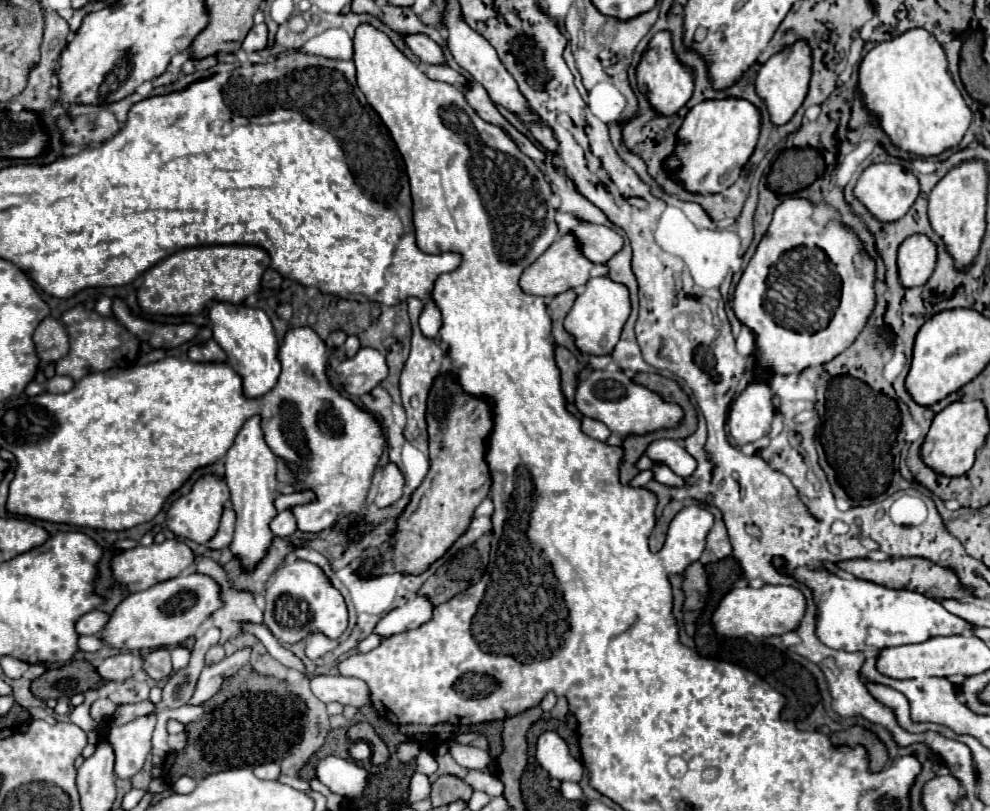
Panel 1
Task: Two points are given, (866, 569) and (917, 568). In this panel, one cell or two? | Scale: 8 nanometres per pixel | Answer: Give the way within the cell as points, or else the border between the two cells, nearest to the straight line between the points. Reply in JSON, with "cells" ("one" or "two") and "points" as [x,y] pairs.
{"cells":"one","points":[[876,567],[895,567],[918,562]]}

